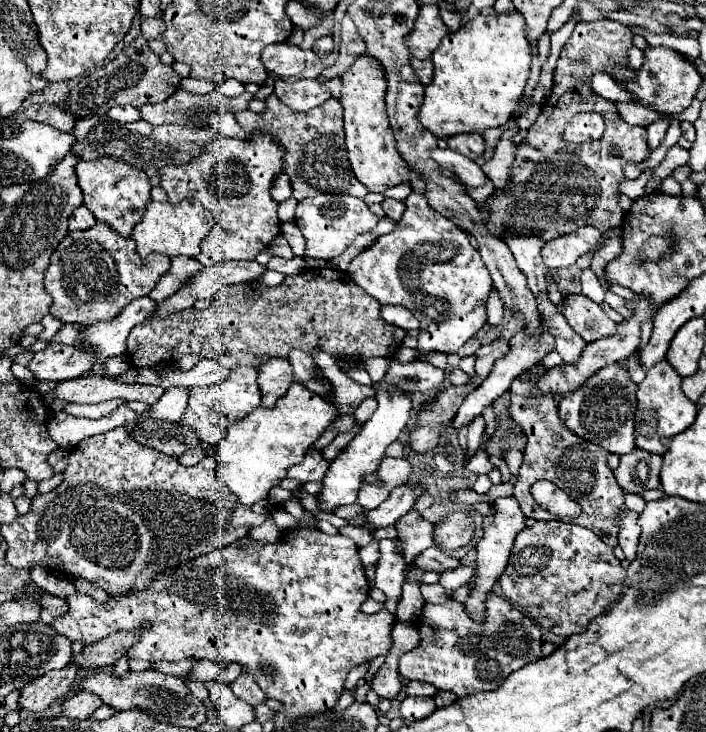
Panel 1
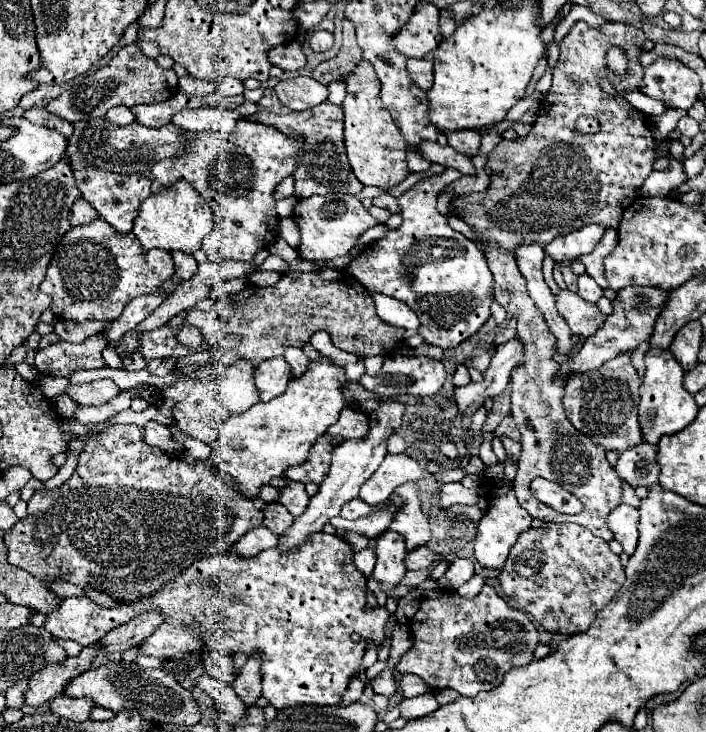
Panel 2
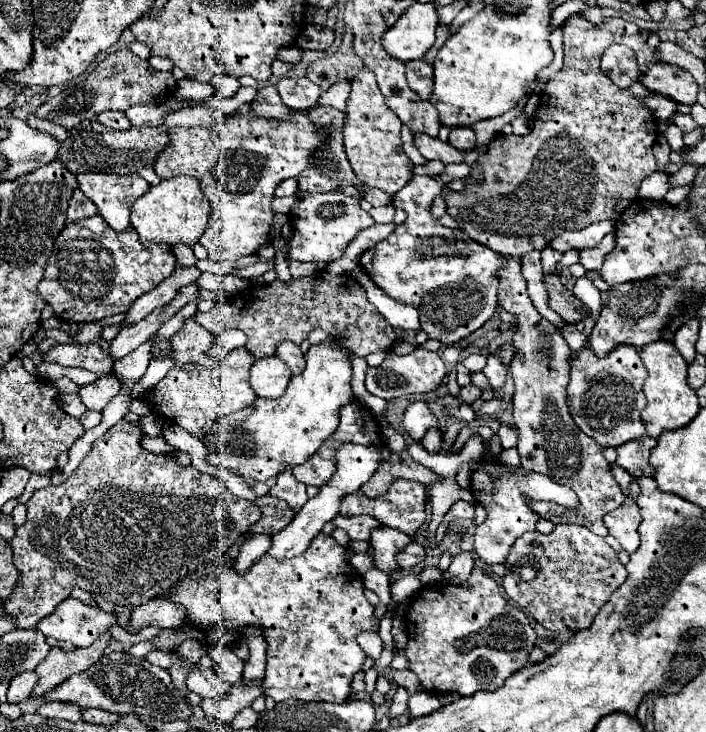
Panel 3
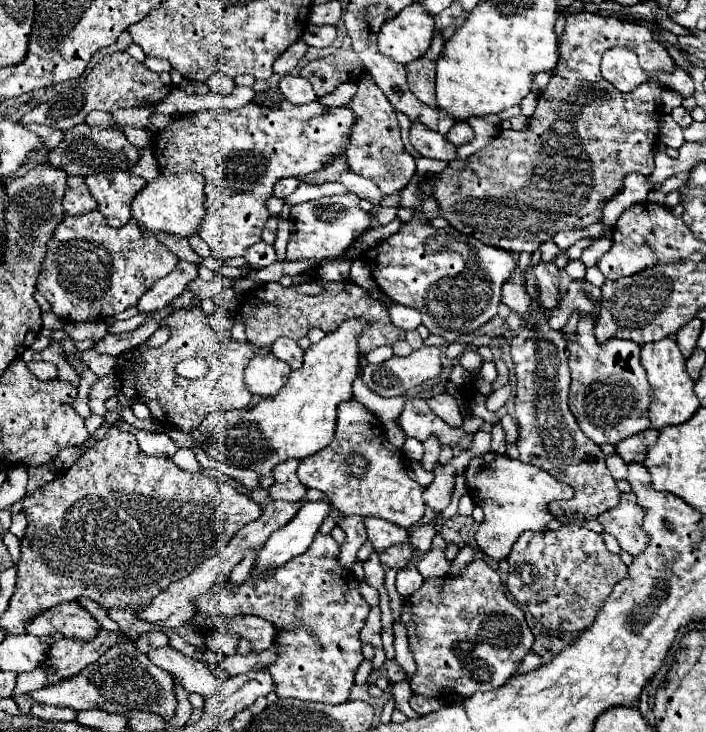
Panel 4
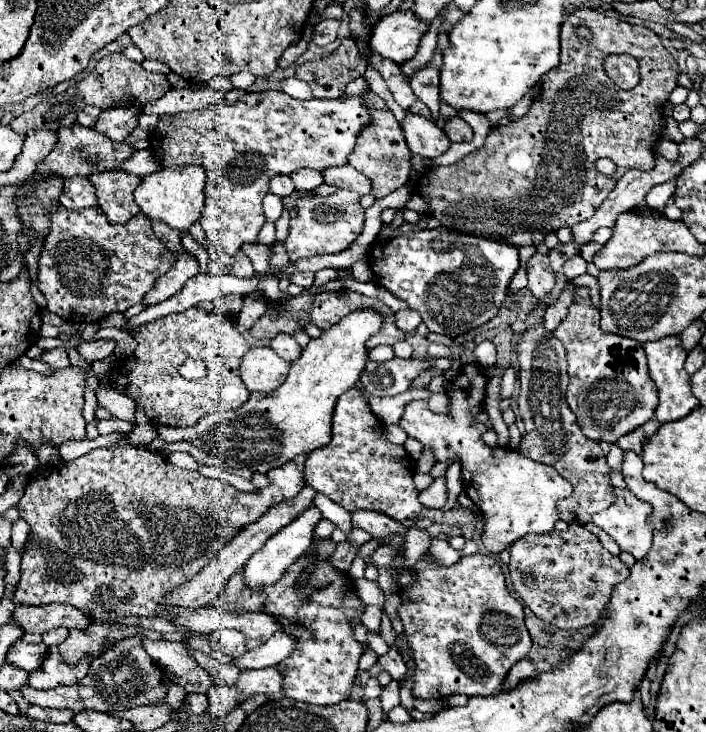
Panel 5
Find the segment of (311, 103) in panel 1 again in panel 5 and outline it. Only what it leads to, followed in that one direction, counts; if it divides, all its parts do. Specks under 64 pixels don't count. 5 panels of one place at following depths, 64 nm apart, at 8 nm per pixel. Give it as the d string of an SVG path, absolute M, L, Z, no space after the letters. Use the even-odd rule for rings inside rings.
M298 78L282 80L282 92L296 98L296 100L310 100L312 98L310 86L304 80L298 80Z

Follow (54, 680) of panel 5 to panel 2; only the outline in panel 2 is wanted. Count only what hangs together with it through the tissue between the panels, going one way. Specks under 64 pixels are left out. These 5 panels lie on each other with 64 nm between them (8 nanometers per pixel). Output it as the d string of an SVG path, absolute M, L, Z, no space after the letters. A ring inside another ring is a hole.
M24 680L24 684L14 684L8 690L6 708L22 708L24 706L24 688L28 688L28 680Z

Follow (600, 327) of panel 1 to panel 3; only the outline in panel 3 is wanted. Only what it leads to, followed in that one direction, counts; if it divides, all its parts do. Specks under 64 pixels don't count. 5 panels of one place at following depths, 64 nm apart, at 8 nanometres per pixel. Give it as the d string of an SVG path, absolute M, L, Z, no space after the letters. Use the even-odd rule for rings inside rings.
M556 274L546 276L544 284L548 284L550 308L554 312L558 312L568 324L578 324L590 316L590 308L582 300L578 300L572 292L568 292ZM564 290L566 290L566 294L564 294Z

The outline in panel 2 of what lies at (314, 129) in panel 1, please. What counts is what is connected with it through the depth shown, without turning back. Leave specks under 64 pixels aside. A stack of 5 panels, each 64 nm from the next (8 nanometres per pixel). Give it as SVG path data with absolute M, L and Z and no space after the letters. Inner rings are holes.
M272 88L264 90L262 100L258 102L260 110L254 116L248 116L250 120L256 120L260 124L266 126L274 126L280 132L284 132L286 136L298 136L302 138L302 148L298 152L298 164L294 170L294 196L296 198L308 198L314 194L332 194L332 192L342 192L342 194L358 194L364 184L360 184L360 180L354 176L348 158L346 158L346 150L344 150L344 114L342 108L332 104L332 102L324 102L320 106L316 106L314 110L304 110L304 112L292 112L290 108L284 108L284 104L280 104L276 92Z

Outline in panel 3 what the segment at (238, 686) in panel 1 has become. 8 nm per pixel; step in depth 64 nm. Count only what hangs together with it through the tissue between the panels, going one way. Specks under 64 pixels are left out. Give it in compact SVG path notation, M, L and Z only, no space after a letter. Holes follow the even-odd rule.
M246 628L246 644L250 648L250 658L244 664L242 682L250 684L250 680L260 682L260 676L264 676L266 668L266 642L258 628Z

